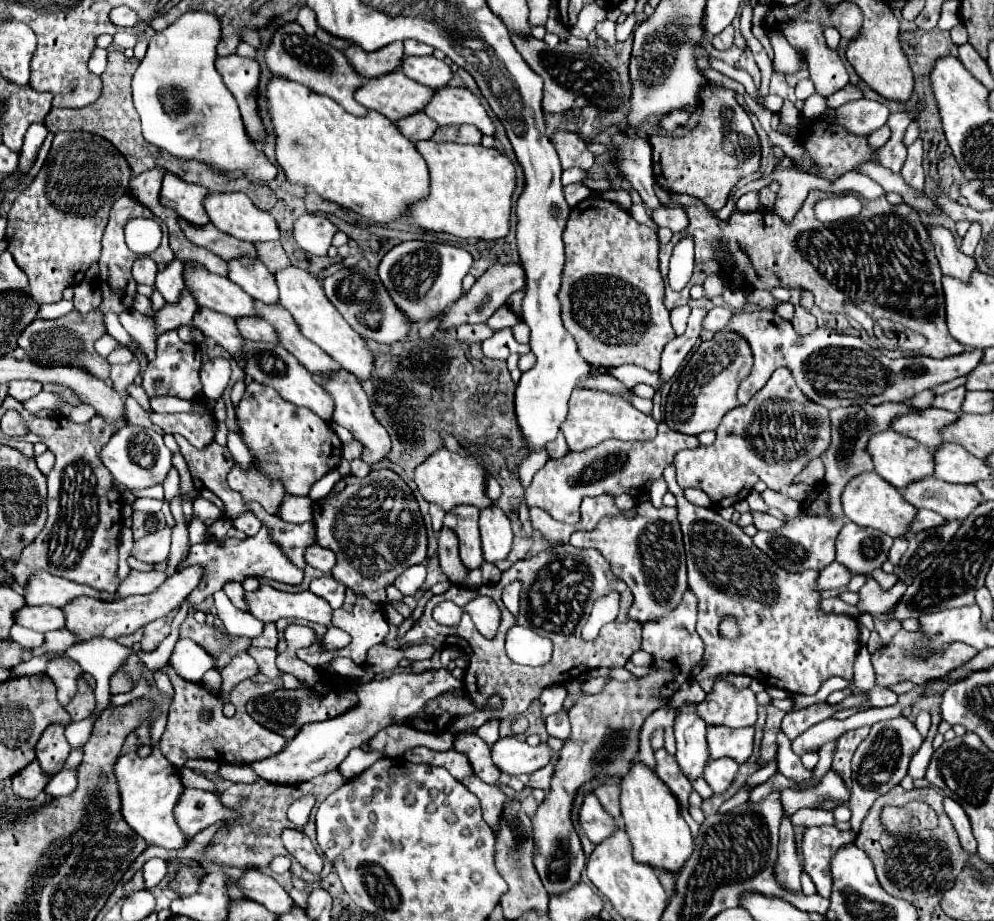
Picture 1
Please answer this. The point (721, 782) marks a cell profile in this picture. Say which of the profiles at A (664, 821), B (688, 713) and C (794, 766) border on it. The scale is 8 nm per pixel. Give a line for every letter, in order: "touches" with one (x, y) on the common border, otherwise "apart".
A: apart
B: touches (705, 765)
C: apart

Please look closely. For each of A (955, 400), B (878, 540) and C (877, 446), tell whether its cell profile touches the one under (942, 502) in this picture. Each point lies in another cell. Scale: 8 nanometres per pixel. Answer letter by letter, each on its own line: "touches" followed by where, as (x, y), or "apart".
A: apart
B: apart
C: touches (916, 480)

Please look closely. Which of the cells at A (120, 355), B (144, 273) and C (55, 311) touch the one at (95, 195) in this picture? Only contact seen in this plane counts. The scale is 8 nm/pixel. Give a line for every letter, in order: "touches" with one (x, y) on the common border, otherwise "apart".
A: apart
B: apart
C: touches (51, 303)

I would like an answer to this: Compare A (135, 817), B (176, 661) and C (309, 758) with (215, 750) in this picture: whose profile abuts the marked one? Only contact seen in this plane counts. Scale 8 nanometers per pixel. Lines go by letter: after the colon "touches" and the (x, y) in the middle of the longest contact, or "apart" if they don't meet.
A: touches (167, 759)
B: touches (181, 676)
C: touches (269, 756)

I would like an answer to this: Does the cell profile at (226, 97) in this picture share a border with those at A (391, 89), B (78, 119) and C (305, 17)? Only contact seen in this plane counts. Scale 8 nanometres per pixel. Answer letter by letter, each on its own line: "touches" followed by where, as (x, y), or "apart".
A: apart
B: touches (154, 144)
C: apart

